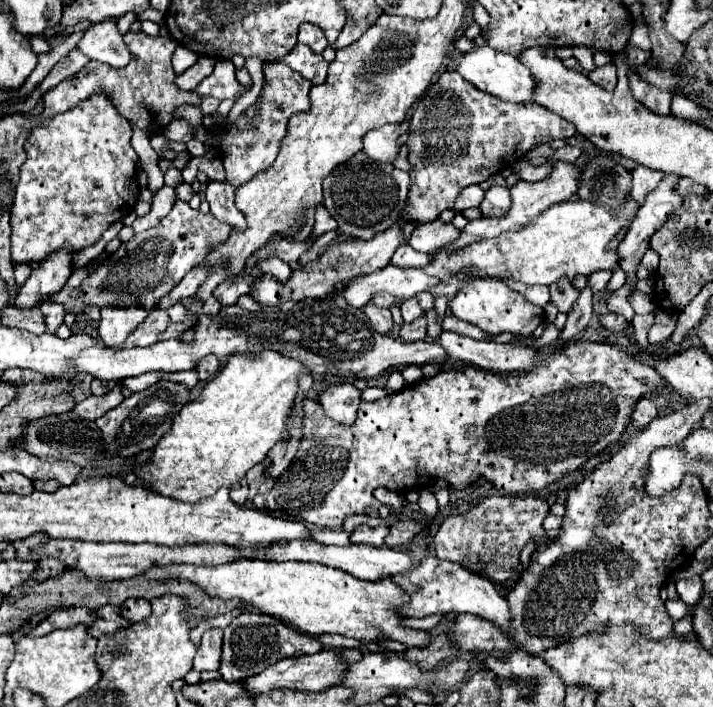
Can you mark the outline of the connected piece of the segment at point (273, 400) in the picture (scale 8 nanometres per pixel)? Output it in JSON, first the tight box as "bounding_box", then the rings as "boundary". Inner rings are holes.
{"bounding_box":[136,352,306,506],"boundary":[[[276,352],[230,356],[226,366],[208,380],[202,394],[178,412],[166,436],[154,446],[150,460],[136,468],[136,476],[156,492],[172,494],[172,498],[190,504],[226,486],[234,504],[244,506],[248,498],[246,472],[260,464],[270,448],[282,440],[300,372],[306,372],[300,362]]]}

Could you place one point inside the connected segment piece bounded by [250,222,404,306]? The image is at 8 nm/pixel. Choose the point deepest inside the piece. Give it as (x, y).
(344, 260)

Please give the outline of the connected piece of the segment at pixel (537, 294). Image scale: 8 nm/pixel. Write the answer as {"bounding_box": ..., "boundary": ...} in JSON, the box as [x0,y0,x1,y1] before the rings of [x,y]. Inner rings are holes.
{"bounding_box":[505,280,550,307],"boundary":[[[506,280],[505,283],[515,290],[525,296],[526,300],[532,302],[541,307],[545,307],[546,304],[550,301],[550,290],[546,285],[534,285],[526,286],[515,280]]]}

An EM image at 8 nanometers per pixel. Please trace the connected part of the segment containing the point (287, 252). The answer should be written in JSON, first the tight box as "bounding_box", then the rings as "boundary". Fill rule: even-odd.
{"bounding_box":[276,240,310,262],"boundary":[[[280,240],[276,244],[276,256],[284,262],[294,262],[300,258],[302,252],[306,252],[310,246],[308,244],[300,244],[300,242],[288,242],[288,240]]]}

